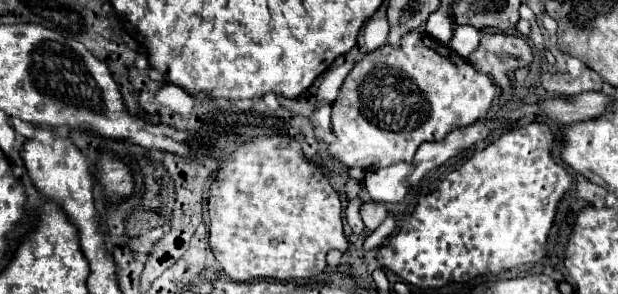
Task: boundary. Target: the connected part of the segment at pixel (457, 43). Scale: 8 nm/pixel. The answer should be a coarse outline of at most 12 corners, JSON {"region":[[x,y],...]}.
{"region":[[456,26],[450,48],[468,58],[480,44],[480,30]]}

